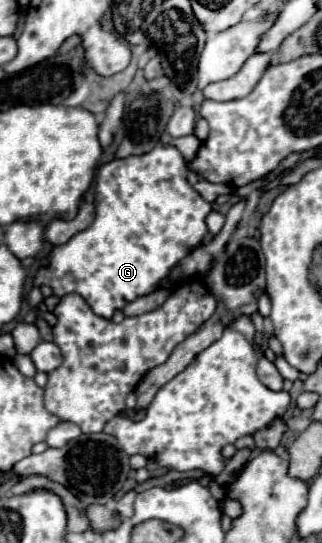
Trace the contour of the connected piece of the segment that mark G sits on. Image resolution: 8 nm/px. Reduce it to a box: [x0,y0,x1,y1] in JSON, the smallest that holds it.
[34,144,212,318]

